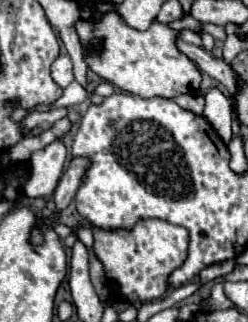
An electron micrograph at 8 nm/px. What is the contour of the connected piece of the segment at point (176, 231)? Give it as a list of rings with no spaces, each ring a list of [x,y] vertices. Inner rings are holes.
[[[140,220],[132,230],[100,230],[98,226],[92,226],[94,230],[94,256],[102,262],[106,280],[112,282],[114,294],[112,298],[116,300],[128,300],[128,302],[152,302],[158,300],[164,290],[168,290],[168,278],[172,270],[180,268],[184,260],[188,258],[188,230],[176,224],[166,224],[164,220]]]

